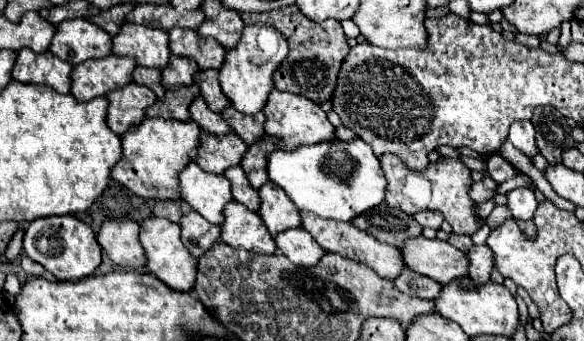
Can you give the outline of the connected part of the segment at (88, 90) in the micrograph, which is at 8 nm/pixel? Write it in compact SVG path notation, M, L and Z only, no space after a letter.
M119 55L87 59L87 63L79 63L71 71L71 95L77 101L91 101L93 97L121 89L131 83L135 65L135 59Z

